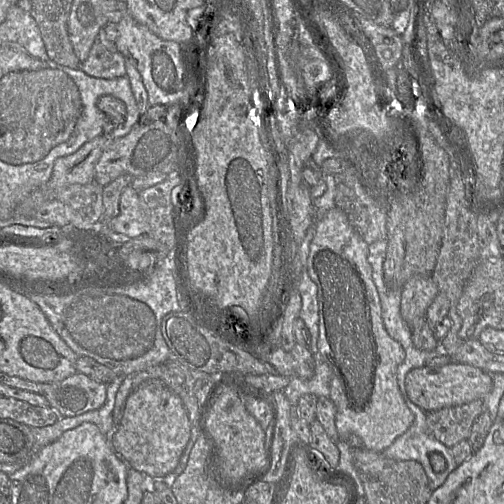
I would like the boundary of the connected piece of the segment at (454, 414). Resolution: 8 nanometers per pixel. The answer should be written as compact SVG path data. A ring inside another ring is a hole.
M482 399L466 404L445 407L426 412L429 433L447 447L451 448L462 440L467 440L475 419L486 411Z

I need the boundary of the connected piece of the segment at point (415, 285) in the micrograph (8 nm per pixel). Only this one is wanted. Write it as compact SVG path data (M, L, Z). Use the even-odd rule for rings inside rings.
M411 277L401 290L400 311L409 326L426 315L426 311L439 293L431 277Z

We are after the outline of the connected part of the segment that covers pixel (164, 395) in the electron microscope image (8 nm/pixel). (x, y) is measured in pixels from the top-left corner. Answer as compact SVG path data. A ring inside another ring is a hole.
M146 380L128 397L123 417L112 435L112 448L127 467L163 479L174 471L190 438L190 421L182 400L159 380Z

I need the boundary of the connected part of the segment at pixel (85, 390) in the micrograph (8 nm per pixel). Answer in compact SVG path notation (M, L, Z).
M76 372L46 387L49 407L63 417L73 417L101 408L106 401L106 384Z

